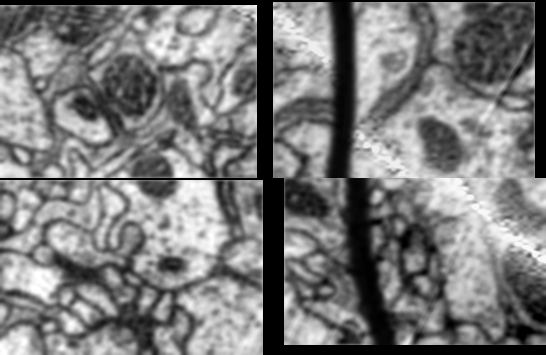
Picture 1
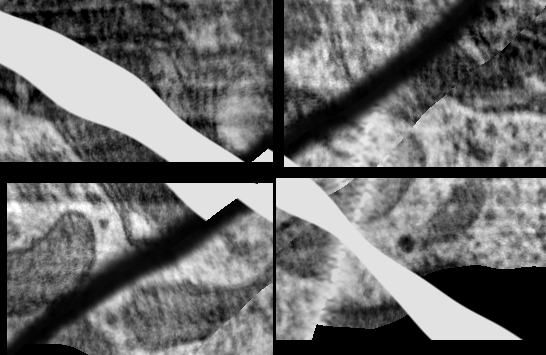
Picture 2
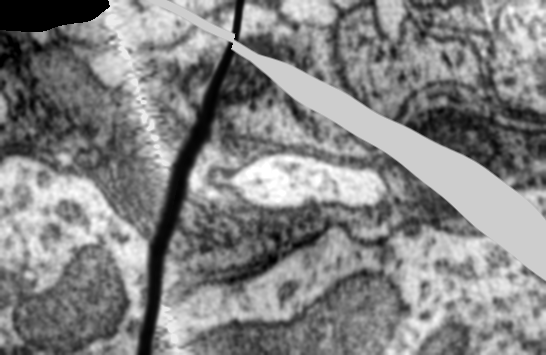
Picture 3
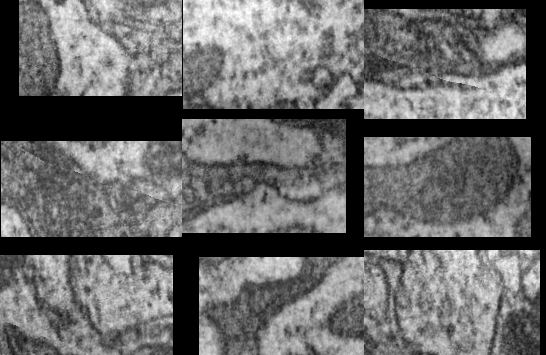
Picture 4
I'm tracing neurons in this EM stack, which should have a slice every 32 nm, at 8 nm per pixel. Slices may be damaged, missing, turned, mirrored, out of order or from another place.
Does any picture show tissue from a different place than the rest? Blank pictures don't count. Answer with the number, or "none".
1

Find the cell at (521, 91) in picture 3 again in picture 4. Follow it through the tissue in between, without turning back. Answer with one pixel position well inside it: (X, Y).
(447, 302)

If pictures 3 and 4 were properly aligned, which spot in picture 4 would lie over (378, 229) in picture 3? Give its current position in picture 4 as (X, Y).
(308, 189)

